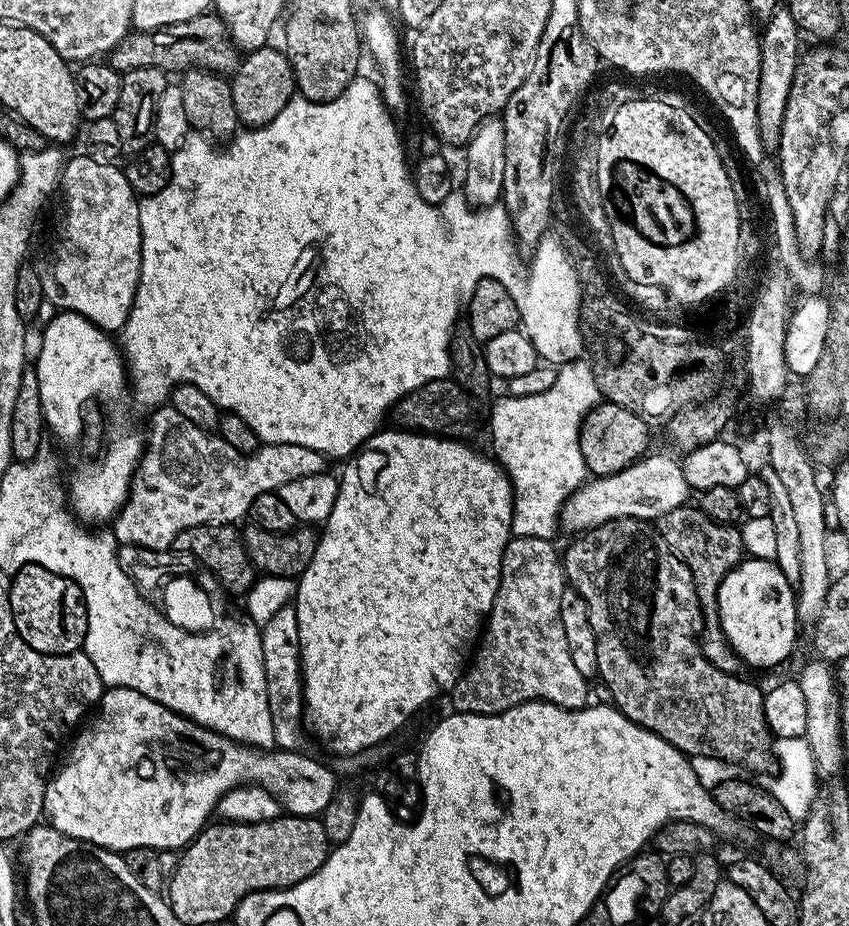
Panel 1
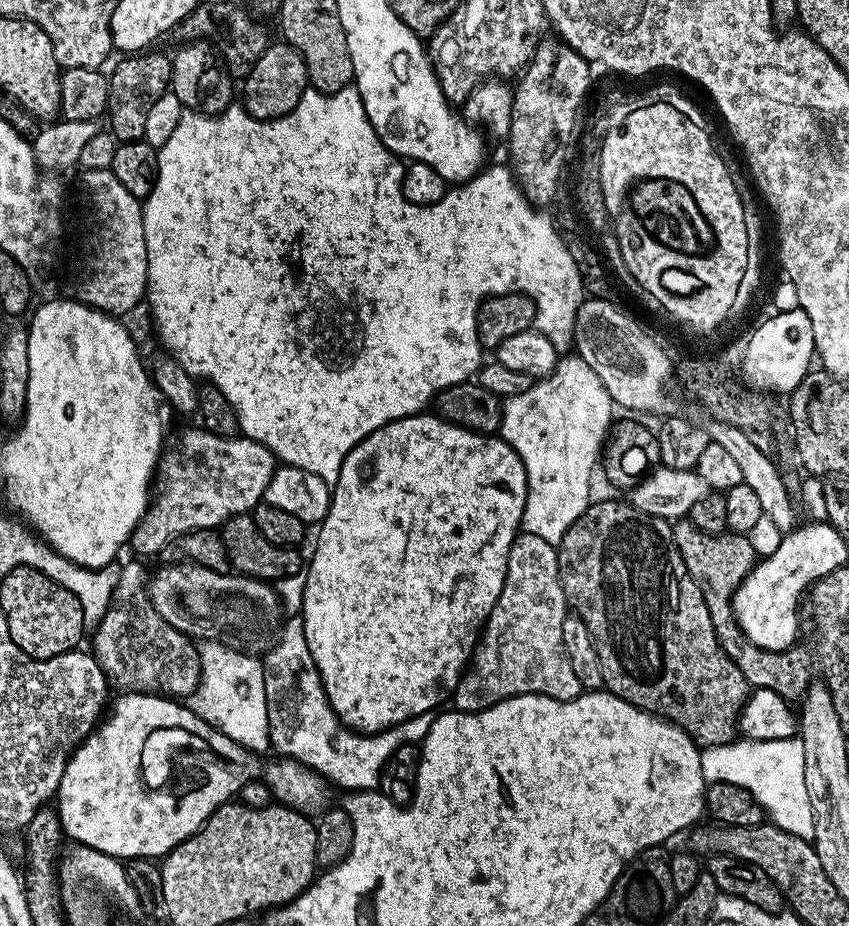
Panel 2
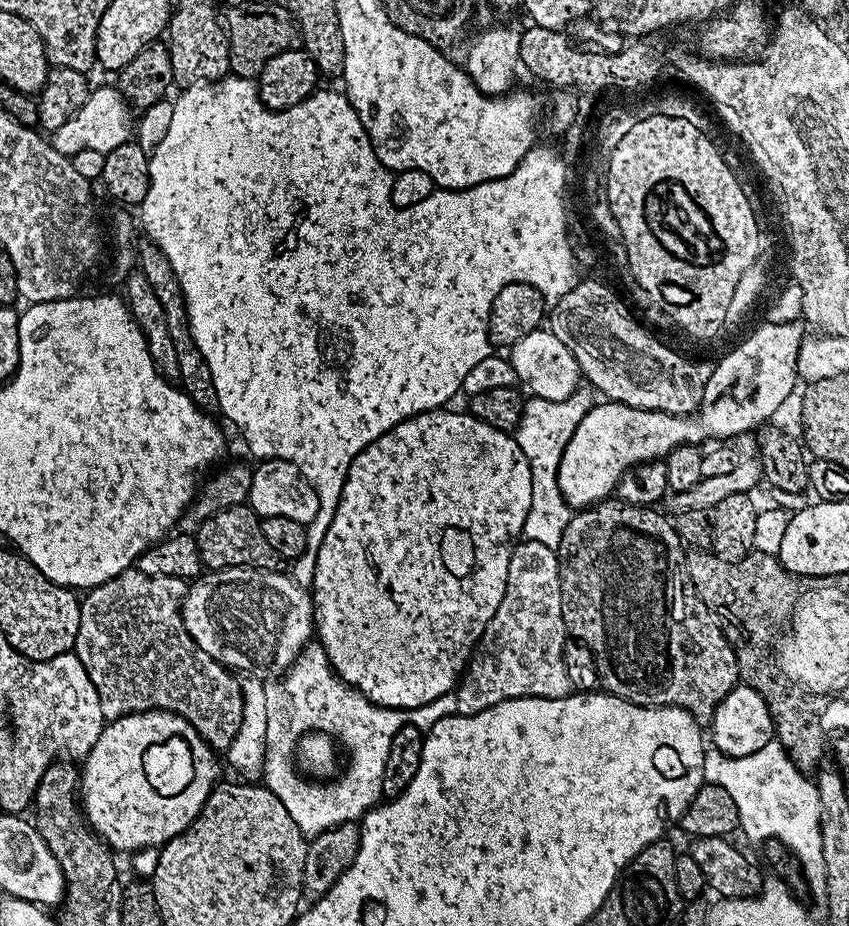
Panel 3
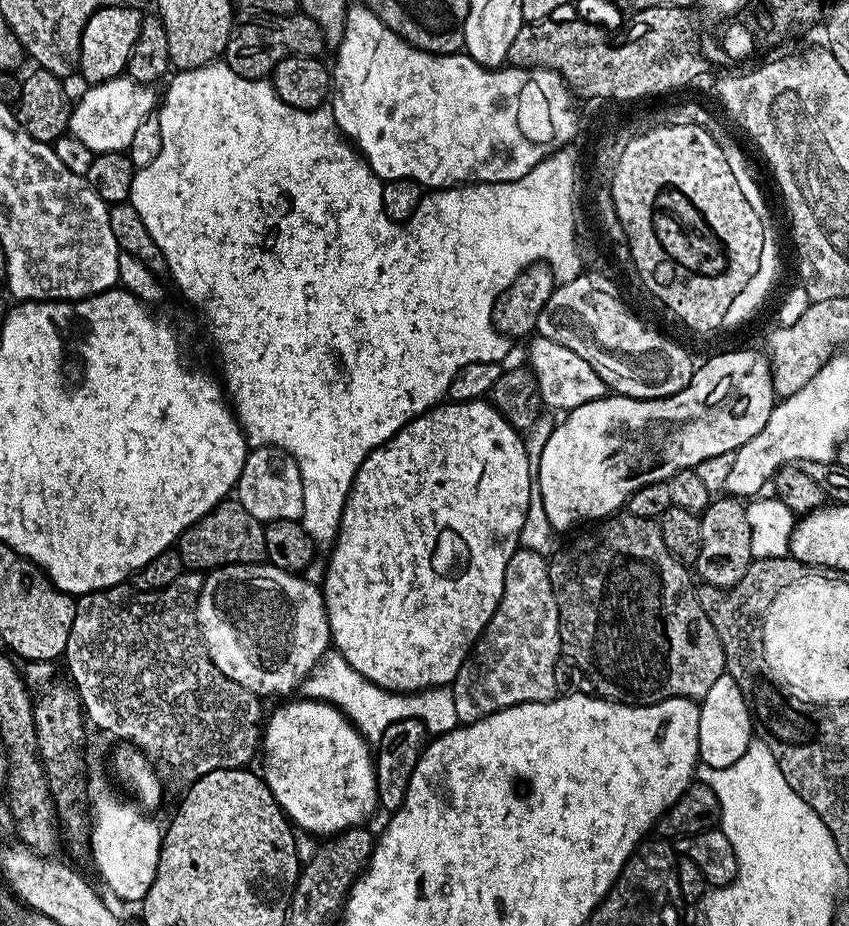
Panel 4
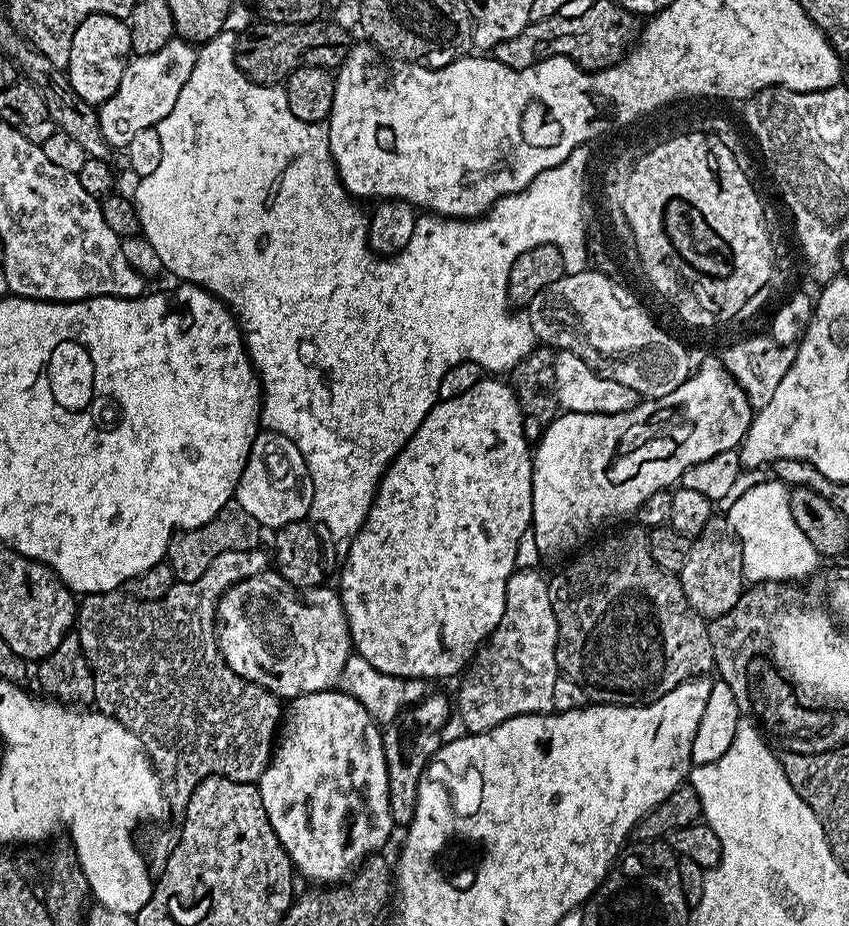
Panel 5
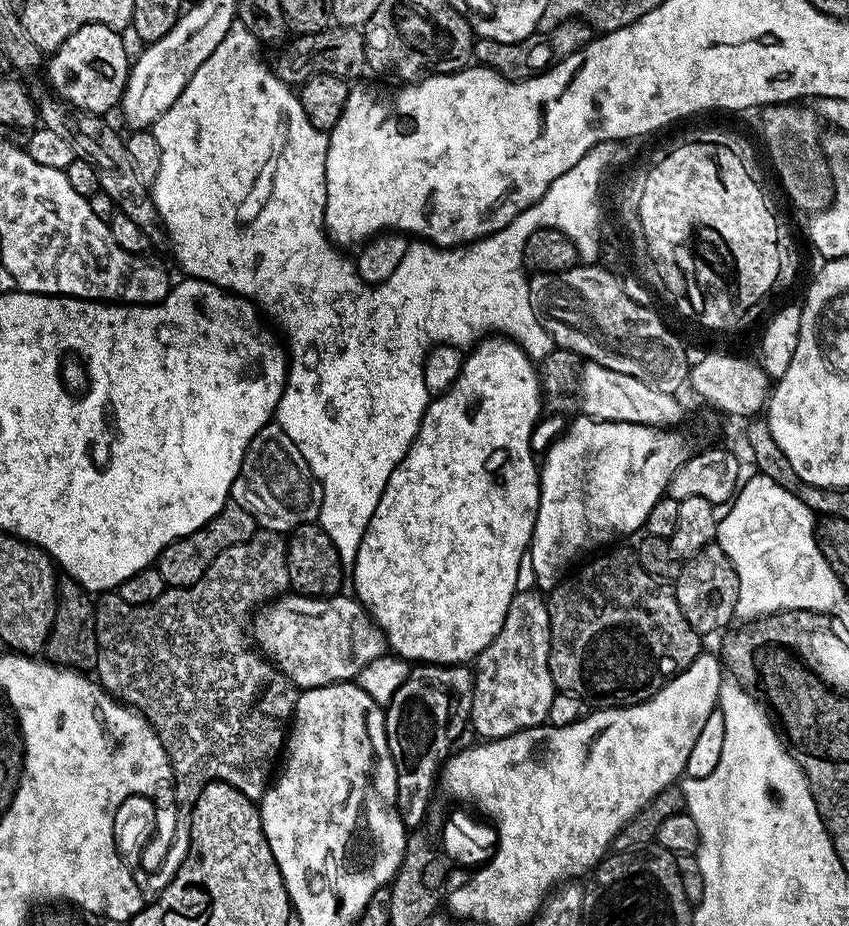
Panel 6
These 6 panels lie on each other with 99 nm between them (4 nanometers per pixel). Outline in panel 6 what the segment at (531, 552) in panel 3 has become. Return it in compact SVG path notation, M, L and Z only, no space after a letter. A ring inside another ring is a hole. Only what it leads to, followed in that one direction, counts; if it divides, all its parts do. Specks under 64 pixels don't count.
M539 591L517 592L510 602L510 610L506 610L506 618L502 622L502 630L482 650L482 654L474 661L472 674L474 694L468 719L477 737L481 741L506 738L510 734L518 734L527 728L541 727L550 714L550 702L554 702L558 691L556 683L550 678L550 614L548 601Z

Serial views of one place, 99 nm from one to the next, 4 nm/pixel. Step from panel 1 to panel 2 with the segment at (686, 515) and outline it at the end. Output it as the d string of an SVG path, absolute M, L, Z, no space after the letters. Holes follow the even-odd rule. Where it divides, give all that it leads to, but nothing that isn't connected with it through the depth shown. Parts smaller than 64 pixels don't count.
M680 518L672 524L672 540L676 549L682 554L682 562L686 562L686 570L694 578L694 582L704 592L706 610L710 610L710 622L714 622L714 634L722 646L722 650L734 662L740 664L740 656L744 652L751 652L748 640L740 640L741 628L738 626L736 616L732 613L732 596L738 586L750 575L758 563L754 546L744 534L706 534L694 526L687 518Z

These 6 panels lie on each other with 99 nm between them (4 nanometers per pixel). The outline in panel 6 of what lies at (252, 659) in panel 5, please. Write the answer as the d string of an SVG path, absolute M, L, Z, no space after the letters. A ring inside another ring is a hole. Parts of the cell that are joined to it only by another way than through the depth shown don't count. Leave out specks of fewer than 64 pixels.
M285 594L271 606L261 607L251 617L250 636L255 647L297 689L355 681L362 666L385 655L386 641L372 623L368 611L360 606L359 600L344 595L321 598ZM355 636L356 660L352 657Z

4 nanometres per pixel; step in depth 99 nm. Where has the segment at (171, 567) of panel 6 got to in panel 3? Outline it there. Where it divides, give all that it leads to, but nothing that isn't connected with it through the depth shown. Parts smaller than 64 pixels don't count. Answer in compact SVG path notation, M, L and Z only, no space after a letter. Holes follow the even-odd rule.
M247 503L220 508L212 516L203 517L199 523L200 529L195 529L194 535L200 562L205 569L261 568L267 572L275 572L281 567L280 556L267 544L256 511L248 507Z

